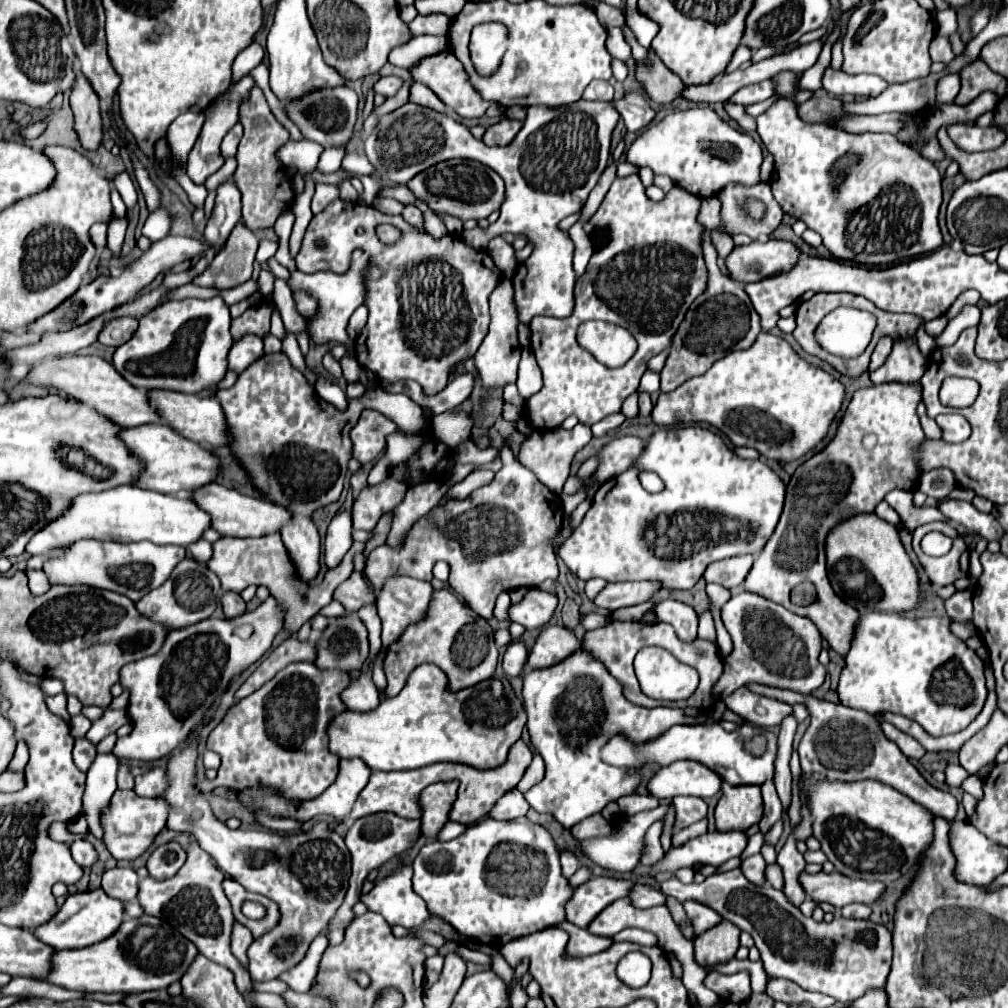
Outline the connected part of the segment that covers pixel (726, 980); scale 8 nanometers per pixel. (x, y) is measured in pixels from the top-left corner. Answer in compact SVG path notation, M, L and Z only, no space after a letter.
M708 972L704 978L704 986L710 988L720 996L724 1002L742 1004L750 998L750 974L748 972L736 972L736 974L720 974L720 972Z

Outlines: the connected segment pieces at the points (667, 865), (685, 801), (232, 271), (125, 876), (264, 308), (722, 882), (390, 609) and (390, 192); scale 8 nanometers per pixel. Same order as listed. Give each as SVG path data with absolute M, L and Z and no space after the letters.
M730 830L730 832L706 832L702 836L696 836L688 840L686 844L678 848L670 848L662 862L658 862L652 868L636 868L634 874L654 874L658 870L678 870L678 868L692 868L692 864L712 864L720 866L726 860L740 856L748 844L748 836L742 830Z
M676 796L674 800L674 808L676 808L676 826L684 828L696 820L702 820L706 816L706 802L702 798L688 798L688 796Z
M238 224L226 242L226 248L210 262L206 272L194 278L194 284L228 288L250 280L256 250L256 236L246 226Z
M112 868L102 876L102 890L118 900L134 900L138 894L138 874L132 868Z
M262 302L258 308L248 308L240 318L232 322L232 336L238 340L244 334L258 334L264 336L270 330L270 314L272 314L272 304Z
M730 870L706 878L702 884L682 884L676 876L660 882L660 890L666 896L674 896L680 902L692 898L714 908L724 920L746 930L760 950L764 970L774 978L788 978L810 992L820 992L836 998L842 1004L850 1004L864 996L868 990L884 988L892 960L892 934L886 926L872 920L852 920L836 916L830 924L816 922L812 918L794 914L794 904L786 900L786 894L764 884L762 888L750 884L742 872Z
M396 576L386 582L378 594L376 608L382 620L382 642L384 646L394 644L402 630L418 620L426 618L434 588L430 582L414 580L408 576Z
M396 186L396 188L386 188L380 192L382 196L390 196L400 200L402 204L416 204L416 208L420 208L422 212L432 212L432 208L426 208L426 204L422 204L420 200L416 200L416 196L408 190L408 186Z

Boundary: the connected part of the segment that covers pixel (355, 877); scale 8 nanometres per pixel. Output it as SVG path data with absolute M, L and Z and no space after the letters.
M382 812L382 814L372 814L372 816L366 816L366 818L360 818L352 824L352 828L348 830L346 834L346 846L350 850L350 856L352 856L352 876L350 876L350 888L346 892L346 900L344 904L338 908L336 916L332 918L332 922L328 924L326 928L326 938L328 938L328 944L334 946L334 944L340 944L344 940L344 930L350 926L350 922L356 918L352 908L356 902L360 902L360 896L362 896L362 884L364 880L368 878L368 874L382 866L384 862L388 862L390 858L398 856L400 852L404 852L406 848L410 848L414 844L414 840L420 836L420 820L408 820L408 818L400 818L396 814L390 814L390 812Z

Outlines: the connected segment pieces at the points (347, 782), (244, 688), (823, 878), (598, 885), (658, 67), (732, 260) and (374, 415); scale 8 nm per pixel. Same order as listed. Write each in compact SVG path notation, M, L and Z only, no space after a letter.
M358 758L340 760L340 772L336 782L318 798L296 804L296 820L306 822L318 814L332 814L336 820L344 820L358 796L368 784L372 770L368 770Z
M296 636L284 640L278 648L272 650L272 654L248 676L248 680L238 688L238 692L234 694L236 700L242 700L250 694L254 694L258 688L262 688L266 682L282 670L288 664L294 662L314 662L314 644L318 644L316 640L298 640Z
M818 872L818 874L800 874L800 884L804 886L806 894L814 902L828 902L836 908L842 908L852 902L872 906L886 890L884 884L866 882L866 880L852 880L842 876L840 872Z
M612 876L590 878L588 882L580 884L574 890L574 896L566 904L566 920L580 928L588 928L588 924L608 904L628 896L634 886L636 882L624 880L624 878L612 878Z
M650 50L650 58L652 58L650 66L644 66L638 62L638 80L642 82L646 94L652 100L666 104L676 96L680 96L682 80L676 74L672 74L652 50Z
M786 240L752 242L748 246L736 246L726 258L730 276L742 284L764 280L766 276L776 276L778 272L788 272L798 264L800 248Z
M364 410L358 424L350 432L354 442L354 458L362 464L378 460L386 452L386 436L394 432L402 430L390 418L384 418L374 410Z

